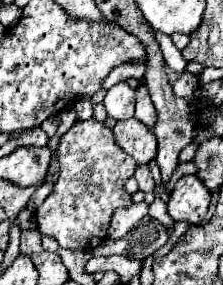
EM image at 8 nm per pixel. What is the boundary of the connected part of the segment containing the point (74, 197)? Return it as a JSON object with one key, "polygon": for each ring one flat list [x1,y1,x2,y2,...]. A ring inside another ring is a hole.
{"polygon":[[95,119,75,123,61,137,57,161,61,165,59,179,55,181,51,195,35,211,37,229,43,235,53,237,61,247,95,249,105,241,115,209,129,207,133,203,123,185,129,177,133,177,137,163,133,163,133,157,125,155,125,151,117,147,111,129]]}

